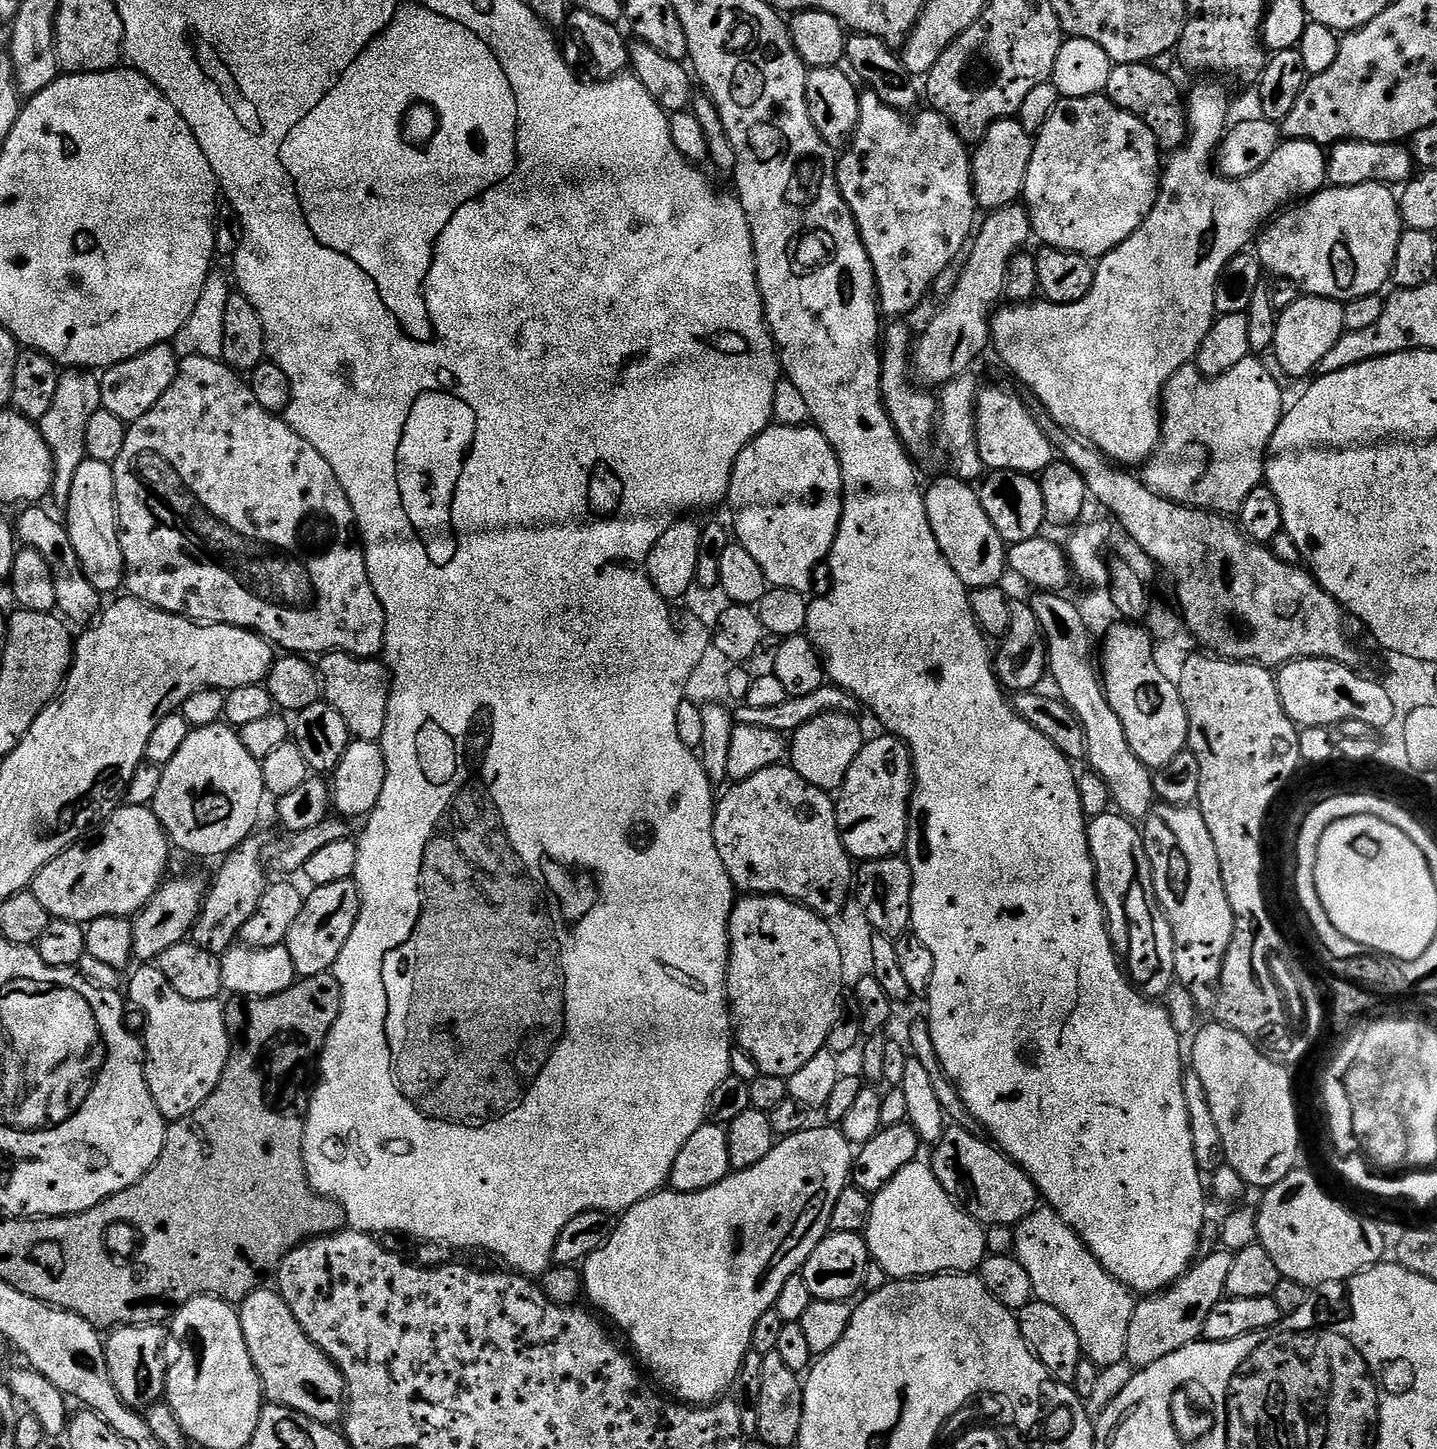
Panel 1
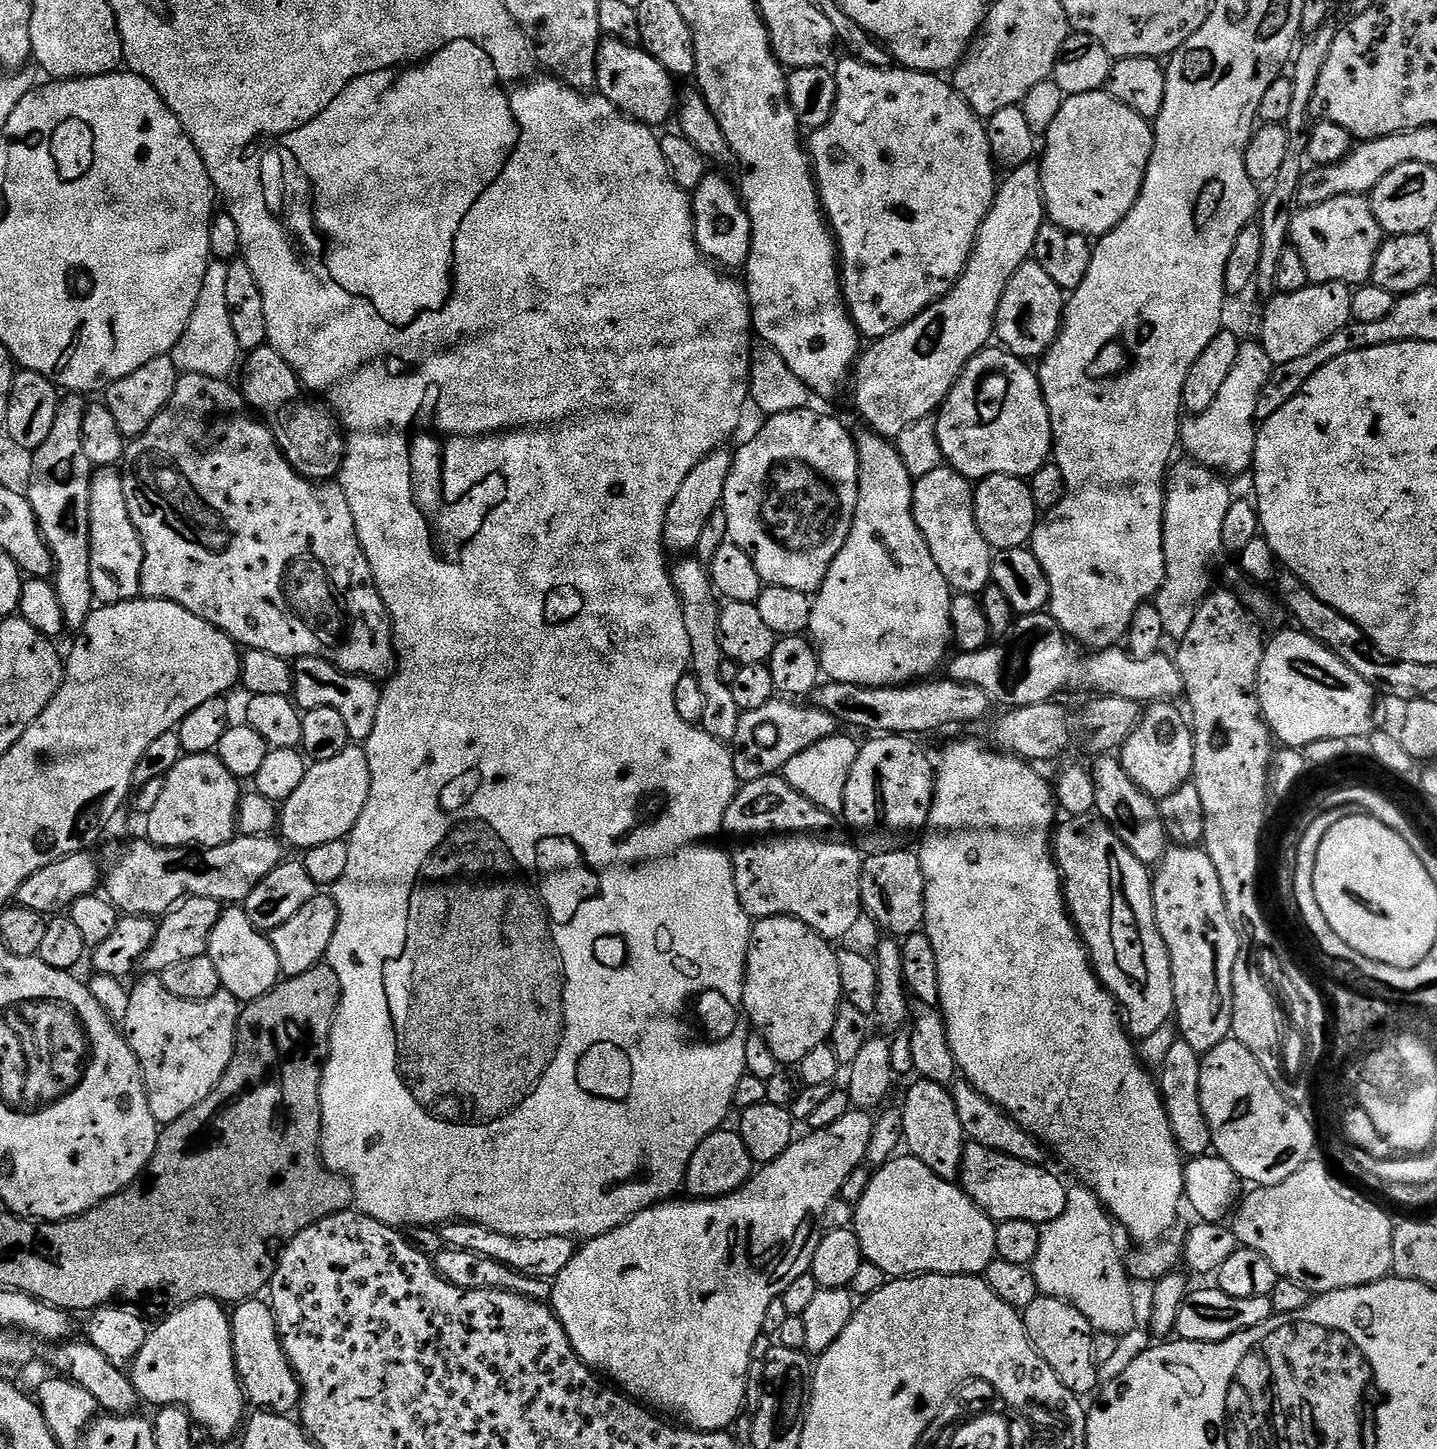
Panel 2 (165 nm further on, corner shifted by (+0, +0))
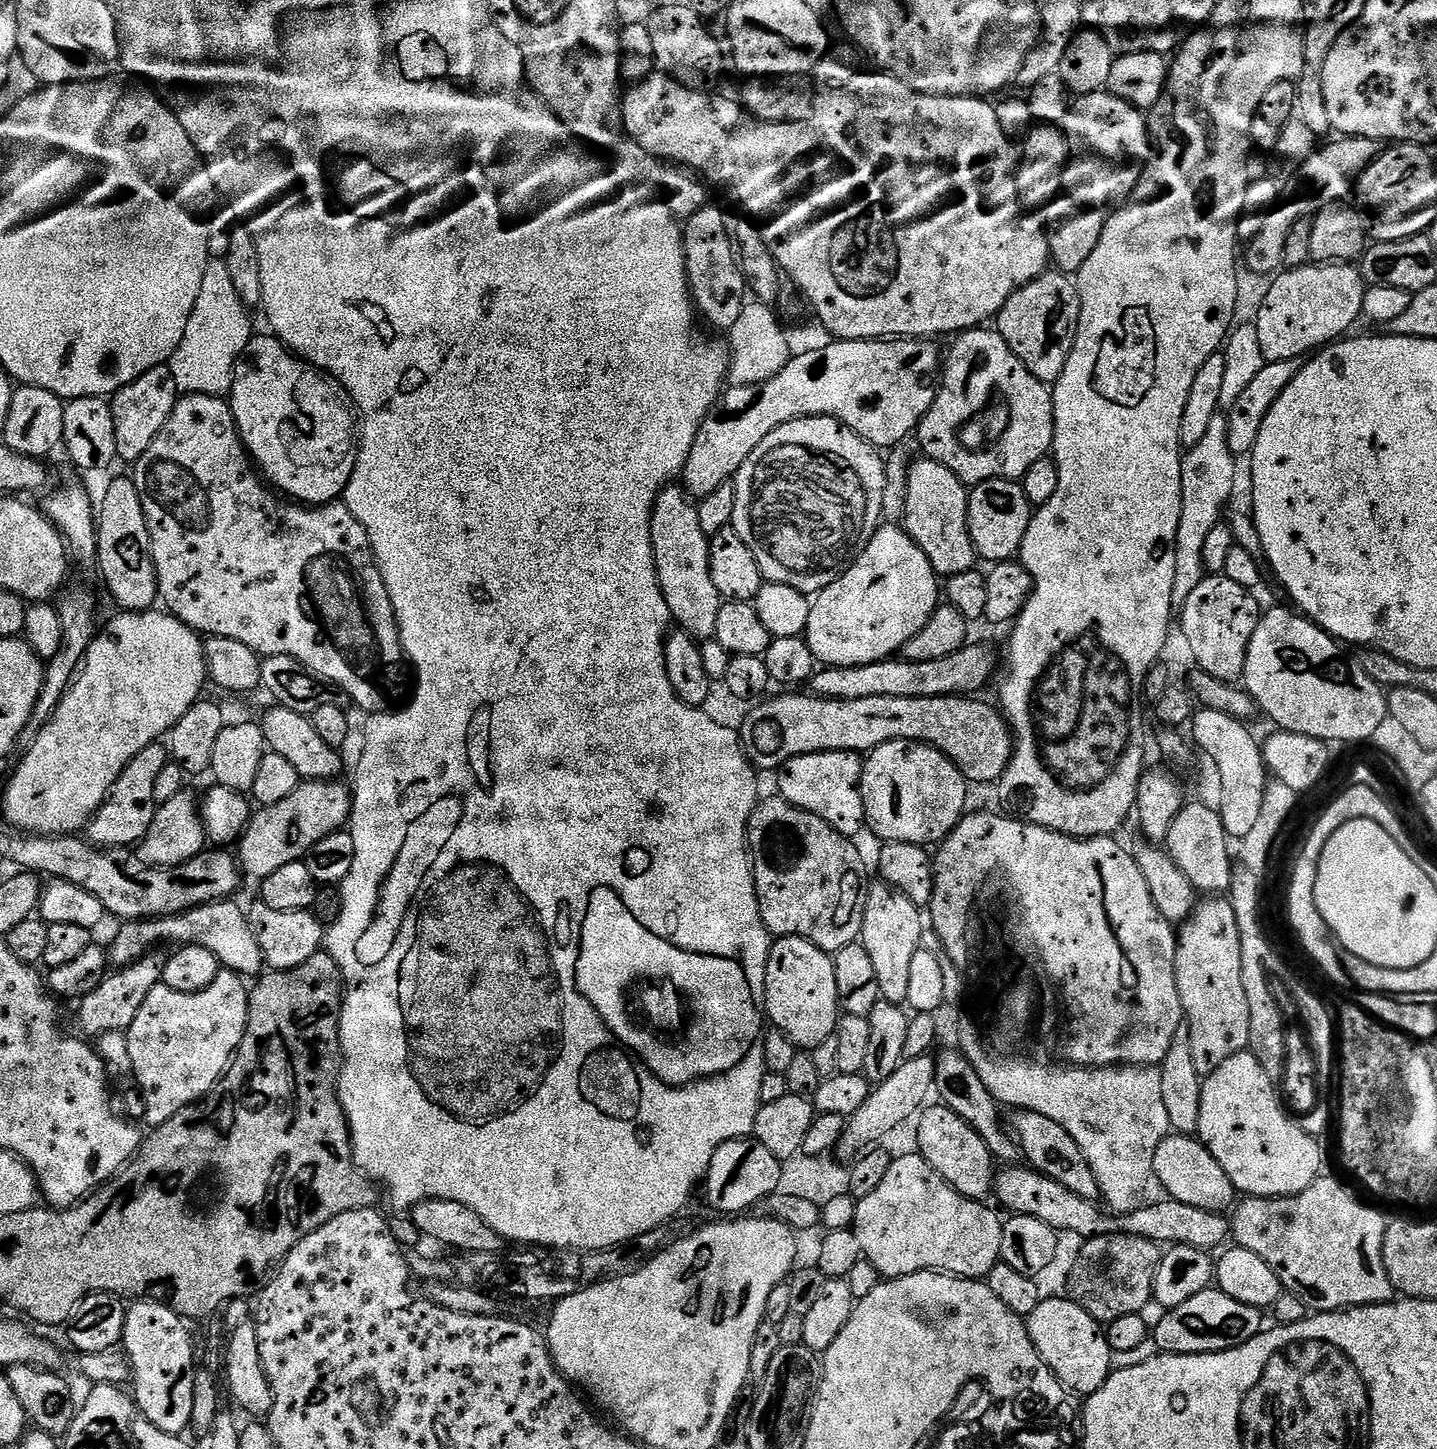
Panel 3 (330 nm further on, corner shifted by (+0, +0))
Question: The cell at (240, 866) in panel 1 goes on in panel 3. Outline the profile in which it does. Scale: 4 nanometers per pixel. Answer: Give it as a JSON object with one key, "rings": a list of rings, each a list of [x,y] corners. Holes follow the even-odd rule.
{"rings":[[[149,954],[133,964],[117,967],[115,971],[104,977],[104,981],[90,994],[79,1001],[80,1028],[79,1031],[88,1038],[98,1038],[107,1032],[127,1033],[128,1027],[134,1022],[142,1002],[146,1002],[146,994],[154,990],[164,979],[163,955]]]}

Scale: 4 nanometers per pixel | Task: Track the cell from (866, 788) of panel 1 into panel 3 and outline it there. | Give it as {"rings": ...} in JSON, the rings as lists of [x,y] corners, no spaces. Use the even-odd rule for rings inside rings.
{"rings":[[[909,740],[886,742],[873,752],[867,753],[862,760],[864,769],[860,775],[860,793],[864,807],[864,823],[867,831],[873,832],[880,842],[911,840],[913,842],[943,841],[956,829],[961,816],[965,815],[970,785],[964,775],[931,744],[915,744]]]}

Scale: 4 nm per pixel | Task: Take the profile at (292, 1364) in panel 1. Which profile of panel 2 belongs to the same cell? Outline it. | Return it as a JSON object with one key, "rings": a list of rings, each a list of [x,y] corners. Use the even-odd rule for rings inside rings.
{"rings":[[[263,1299],[244,1300],[231,1309],[232,1350],[236,1363],[236,1374],[249,1405],[260,1410],[288,1414],[300,1403],[300,1384],[288,1365],[280,1336],[276,1333],[276,1320],[272,1309]]]}

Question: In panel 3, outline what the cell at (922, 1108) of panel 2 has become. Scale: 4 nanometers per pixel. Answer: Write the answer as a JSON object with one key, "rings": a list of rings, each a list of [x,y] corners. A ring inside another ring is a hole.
{"rings":[[[943,1106],[925,1107],[916,1124],[918,1155],[958,1194],[971,1200],[987,1201],[994,1192],[994,1161],[983,1138],[954,1110]]]}

